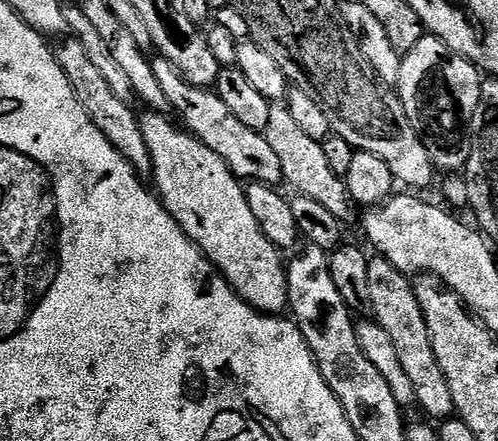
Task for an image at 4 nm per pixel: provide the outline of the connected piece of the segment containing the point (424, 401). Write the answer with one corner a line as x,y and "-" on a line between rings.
374,256
368,264
368,285
372,296
369,313
373,321
388,332
392,345
396,348
396,357
408,375
412,384
412,392
417,409
422,409
427,419
445,420
455,417
452,392
448,389
448,380
444,380
444,372
440,368
440,360
436,360
436,352
432,352
432,340
428,336
428,326
424,324
424,314
414,291
414,282
407,275
397,270
386,258

